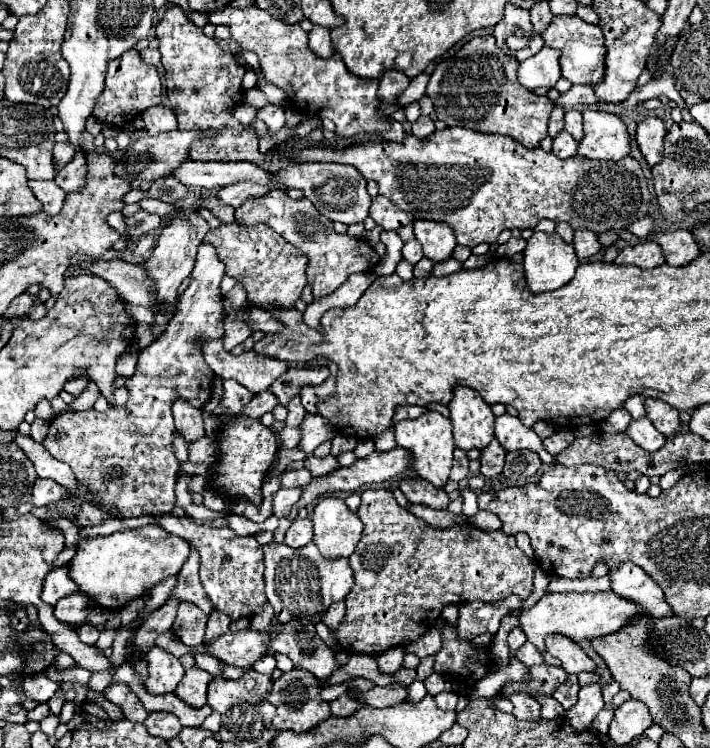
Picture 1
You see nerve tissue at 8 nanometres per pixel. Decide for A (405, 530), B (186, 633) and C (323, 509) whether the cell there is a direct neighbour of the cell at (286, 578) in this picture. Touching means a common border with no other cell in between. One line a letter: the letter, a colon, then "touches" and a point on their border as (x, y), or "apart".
A: touches (352, 576)
B: apart
C: touches (325, 556)

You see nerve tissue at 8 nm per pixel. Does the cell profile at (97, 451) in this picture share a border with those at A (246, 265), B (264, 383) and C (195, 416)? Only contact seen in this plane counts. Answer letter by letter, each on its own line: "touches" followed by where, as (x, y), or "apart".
A: touches (217, 254)
B: touches (204, 357)
C: touches (172, 409)

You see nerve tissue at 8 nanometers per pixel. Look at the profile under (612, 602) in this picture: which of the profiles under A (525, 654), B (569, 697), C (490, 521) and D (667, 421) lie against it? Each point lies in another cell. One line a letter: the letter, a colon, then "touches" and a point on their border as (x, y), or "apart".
A: touches (535, 646)
B: apart
C: apart
D: apart

